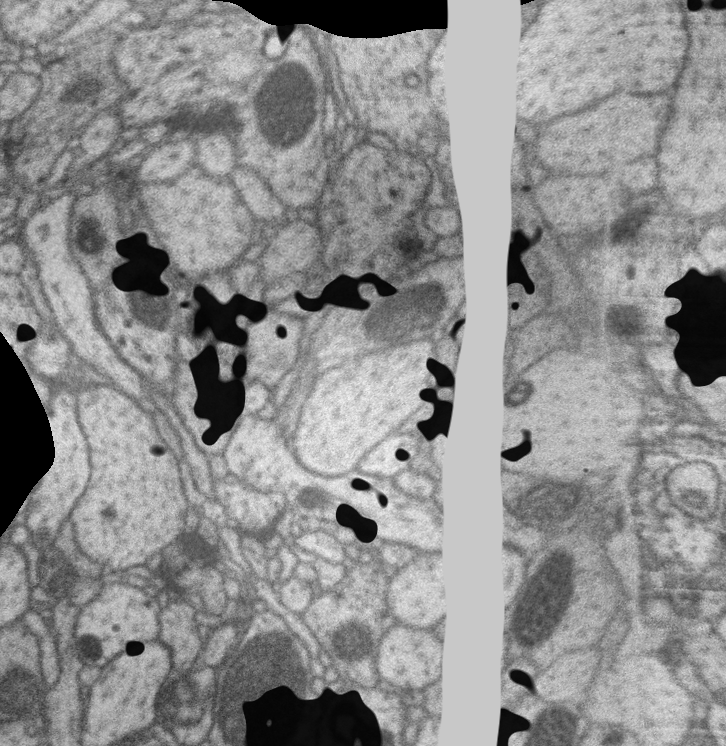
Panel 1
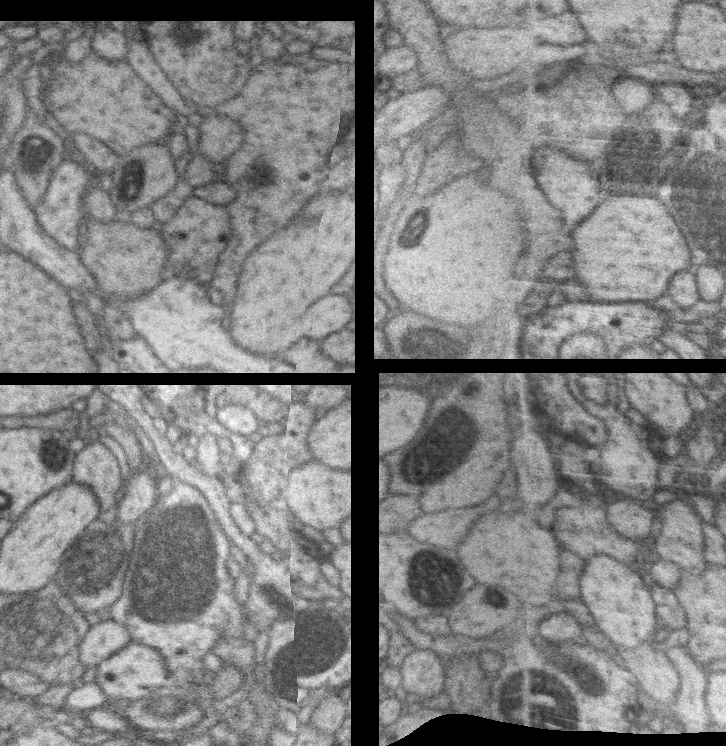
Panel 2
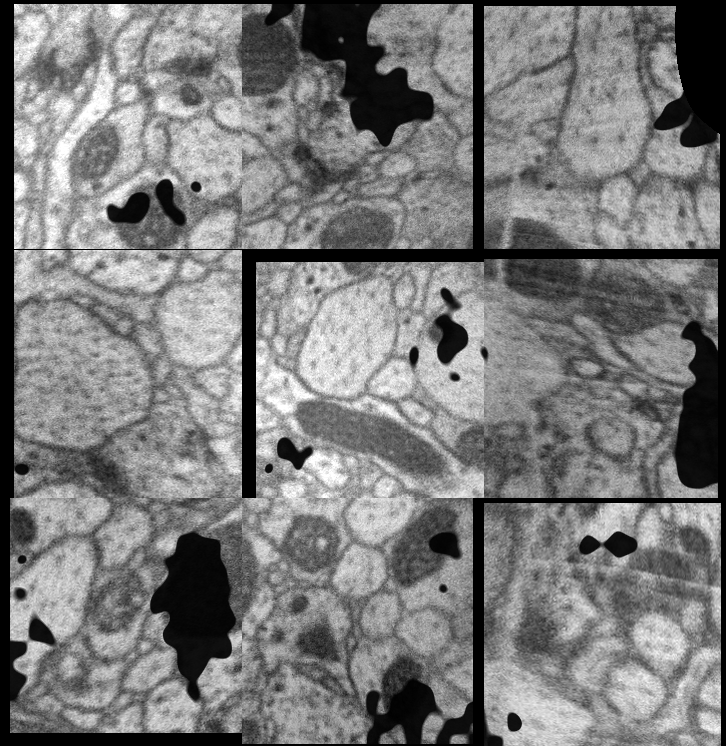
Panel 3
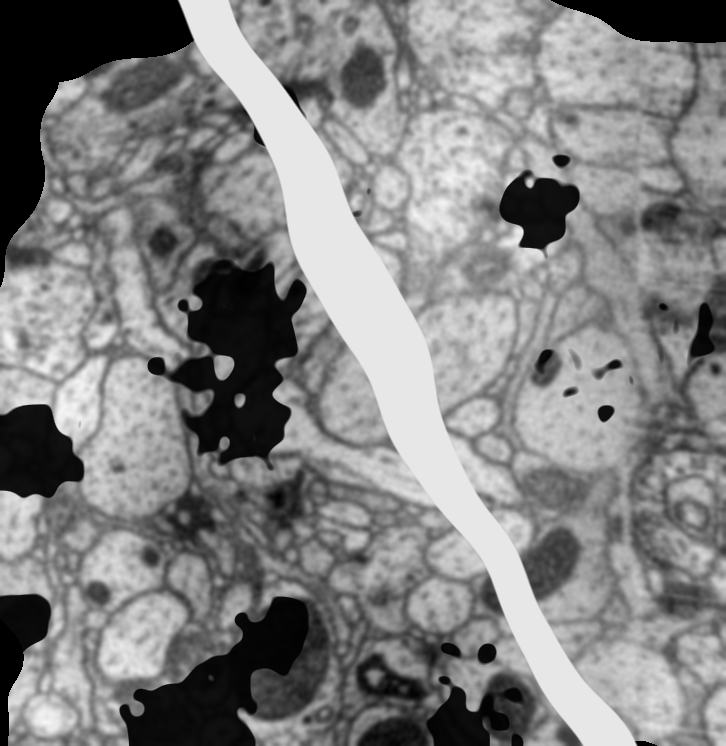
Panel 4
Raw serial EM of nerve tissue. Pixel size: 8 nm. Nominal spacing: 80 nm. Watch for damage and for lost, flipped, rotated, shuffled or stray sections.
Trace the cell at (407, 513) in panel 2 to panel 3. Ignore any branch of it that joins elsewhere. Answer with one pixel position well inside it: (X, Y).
(380, 616)

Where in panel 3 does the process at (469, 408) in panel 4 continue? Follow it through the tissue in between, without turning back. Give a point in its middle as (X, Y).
(399, 379)

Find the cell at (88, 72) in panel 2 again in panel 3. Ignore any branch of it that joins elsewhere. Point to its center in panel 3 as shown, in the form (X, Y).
(217, 161)

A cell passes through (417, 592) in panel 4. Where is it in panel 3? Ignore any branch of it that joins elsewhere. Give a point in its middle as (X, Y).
(358, 573)

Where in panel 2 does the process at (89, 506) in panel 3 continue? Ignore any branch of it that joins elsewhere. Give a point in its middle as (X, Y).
(18, 466)

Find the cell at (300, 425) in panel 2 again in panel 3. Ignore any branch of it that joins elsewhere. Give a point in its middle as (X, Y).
(311, 530)

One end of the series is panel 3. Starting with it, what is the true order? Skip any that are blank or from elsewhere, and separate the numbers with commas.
3, 1, 4, 2

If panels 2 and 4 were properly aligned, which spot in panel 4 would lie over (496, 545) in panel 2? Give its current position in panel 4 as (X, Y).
(604, 664)

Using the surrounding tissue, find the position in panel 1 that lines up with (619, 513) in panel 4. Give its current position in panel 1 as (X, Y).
(620, 510)

